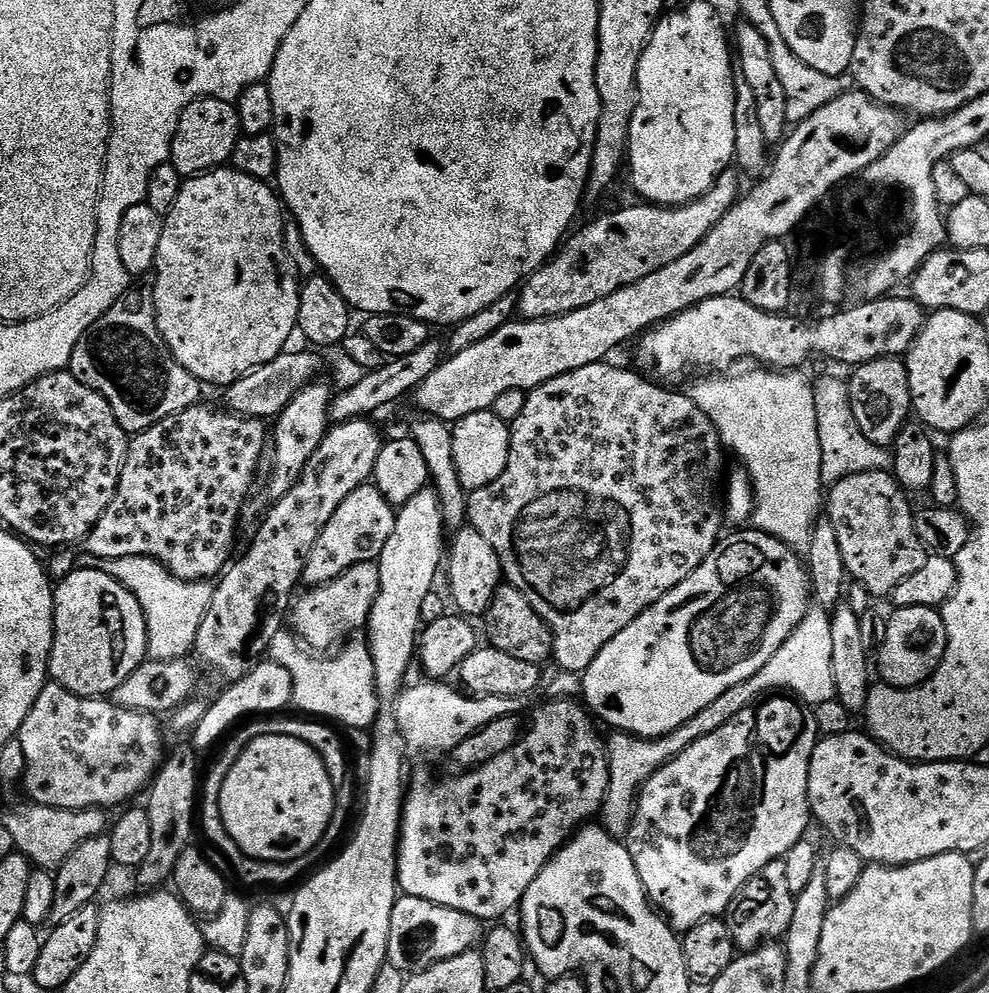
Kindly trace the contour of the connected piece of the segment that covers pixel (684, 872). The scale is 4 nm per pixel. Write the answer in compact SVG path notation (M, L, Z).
M776 690L757 700L756 703L751 704L746 710L742 710L742 714L730 718L730 722L726 722L726 726L714 730L714 734L706 734L698 742L694 742L682 754L671 760L669 764L663 764L641 786L636 797L636 813L632 816L632 827L628 829L626 843L630 854L634 858L634 866L638 870L638 878L642 878L642 886L646 890L648 899L663 913L668 923L672 925L677 933L686 933L702 922L723 917L735 905L745 886L767 864L775 860L783 860L796 843L805 839L807 832L804 831L808 828L808 820L810 824L808 767L820 735L821 730L816 721L815 711L805 704L800 697L794 696L790 692Z

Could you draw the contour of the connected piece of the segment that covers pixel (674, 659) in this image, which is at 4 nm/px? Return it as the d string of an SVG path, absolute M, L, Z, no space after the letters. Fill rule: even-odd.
M755 530L733 532L736 532L733 536L725 535L718 541L711 554L702 562L702 566L698 566L698 570L694 570L694 574L690 574L690 578L686 578L678 586L674 586L674 590L670 590L670 594L666 594L658 603L646 609L637 620L630 622L630 626L626 626L626 630L622 630L614 639L606 642L606 646L598 654L598 658L594 658L594 662L590 662L590 666L582 674L582 680L584 680L582 700L597 721L605 720L610 726L609 729L617 732L629 732L632 736L640 736L644 740L657 740L659 736L666 736L674 730L678 730L678 726L690 722L690 718L694 718L702 710L706 710L706 706L710 706L710 702L714 702L714 698L726 694L726 690L730 690L730 686L738 686L738 682L746 682L746 678L758 674L758 670L762 670L762 666L766 666L766 662L770 662L770 658L774 658L774 654L778 654L778 650L786 642L786 638L790 638L790 634L794 634L794 630L802 622L804 615L808 613L810 601L813 599L808 570L801 553L765 532Z

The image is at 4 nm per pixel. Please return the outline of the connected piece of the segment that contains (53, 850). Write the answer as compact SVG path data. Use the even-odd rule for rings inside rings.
M29 803L27 807L18 812L6 813L2 816L2 822L14 838L16 852L40 870L59 868L66 858L70 858L70 854L74 854L74 850L78 850L78 846L82 846L84 840L101 835L110 824L109 813L102 808L71 812L65 808L48 808L45 804Z

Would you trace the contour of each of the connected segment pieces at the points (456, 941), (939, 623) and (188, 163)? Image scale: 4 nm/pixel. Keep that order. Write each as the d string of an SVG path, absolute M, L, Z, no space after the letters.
M401 895L394 906L394 914L390 914L387 963L398 966L398 970L402 970L406 974L421 972L438 962L446 962L448 958L458 958L462 954L473 951L481 940L481 921L475 920L470 914L462 914L462 910L450 910L450 906L438 906L434 902L426 902L422 898Z
M898 608L888 617L886 642L880 647L879 679L895 688L916 688L938 670L948 649L943 615L935 608Z
M205 96L202 100L190 102L190 106L182 110L182 118L174 134L170 163L178 170L178 174L185 178L210 172L231 161L234 146L240 141L241 135L240 119L236 113L235 103Z

